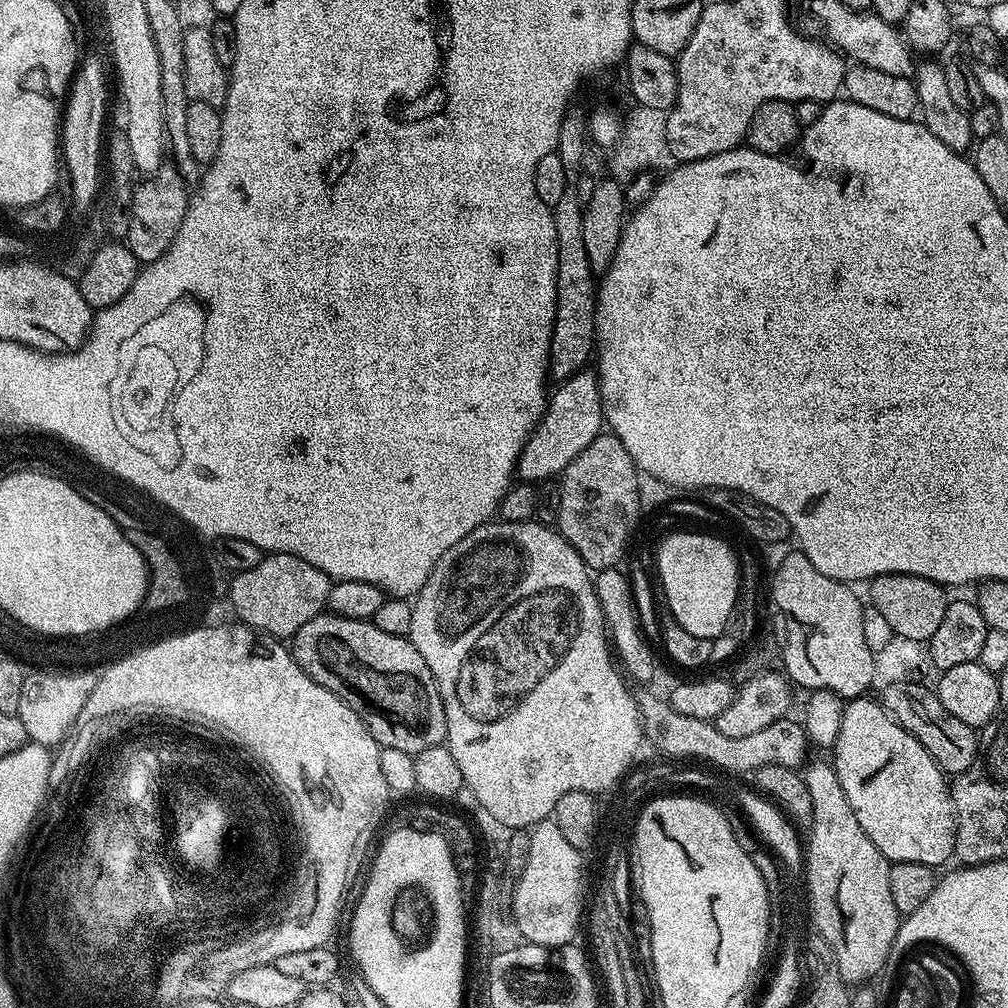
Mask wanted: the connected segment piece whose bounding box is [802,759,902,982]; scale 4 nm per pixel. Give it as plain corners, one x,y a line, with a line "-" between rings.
827,759
814,760
805,763
802,768
806,790
810,790
810,802
814,805
812,827
807,833
808,844
806,842
806,862
811,869
811,902
823,936
836,946
834,958
840,977
846,982
868,982
890,960
902,919
890,894
890,862
880,853
878,846
866,838
866,830
858,826
858,818
854,818
854,810
850,810
850,801
846,799
846,790
842,790
842,782
838,782
835,768

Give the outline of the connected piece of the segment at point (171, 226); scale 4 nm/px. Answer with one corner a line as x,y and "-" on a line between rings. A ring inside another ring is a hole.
165,166
159,172
149,175
145,184
137,183
132,193
132,219
127,246
139,260
141,265
147,266
162,258
166,250
174,242
182,222
188,213
190,199
189,185
185,184
175,167

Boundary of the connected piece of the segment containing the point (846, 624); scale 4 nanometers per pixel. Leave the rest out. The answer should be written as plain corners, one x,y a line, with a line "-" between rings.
793,550
781,558
772,576
772,600
784,615
782,668
797,689
830,690
842,698
860,698
867,693
864,691
868,687
873,687
876,678
874,654
870,646
866,646
866,637
862,634
865,605
860,604
859,598
848,588
851,587
845,581
822,574
822,570
818,570
818,566
814,566
802,551

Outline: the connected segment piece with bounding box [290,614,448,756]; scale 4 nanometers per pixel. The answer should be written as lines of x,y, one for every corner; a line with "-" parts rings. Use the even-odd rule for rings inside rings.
331,614
314,617
306,626
297,630
290,640
290,651
308,677
318,686
330,690
366,726
366,730
376,739
381,748
406,750
406,754
415,756
430,746
444,744
448,735
446,726
446,710
442,706
442,698
438,686
434,682
434,674
430,666
426,666
426,658
418,654
411,639
398,634
386,634
386,630
378,630
371,620
355,620

